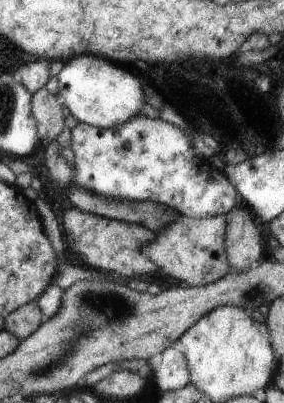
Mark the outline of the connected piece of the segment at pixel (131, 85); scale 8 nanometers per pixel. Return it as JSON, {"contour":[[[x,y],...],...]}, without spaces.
{"contour":[[[76,56],[64,63],[59,78],[59,99],[79,123],[98,129],[117,128],[140,117],[143,91],[137,77],[96,56]]]}

